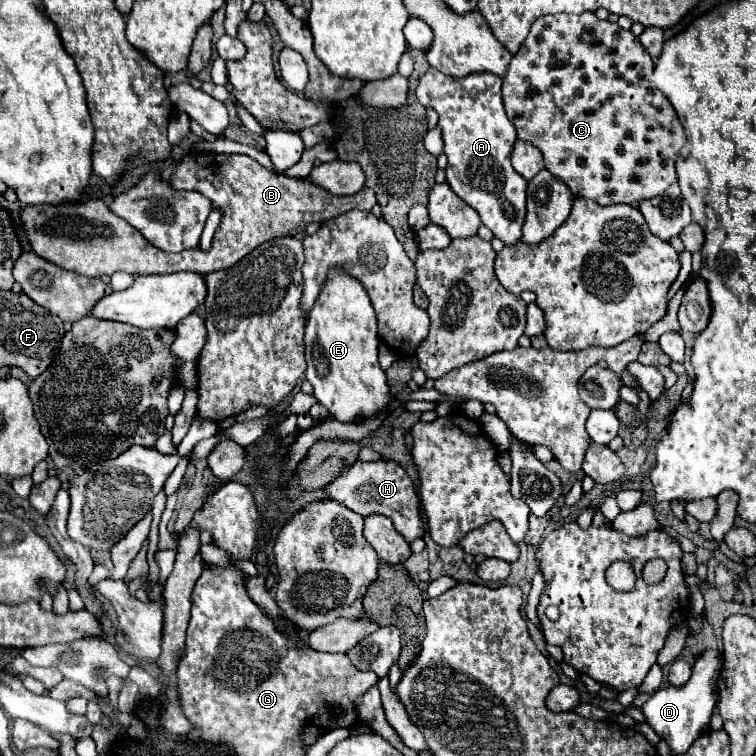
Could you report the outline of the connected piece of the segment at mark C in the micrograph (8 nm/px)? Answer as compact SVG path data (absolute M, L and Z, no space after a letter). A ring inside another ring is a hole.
M585 11L581 15L543 15L541 19L537 19L537 23L533 23L525 43L519 47L519 51L513 55L511 65L507 69L507 75L503 79L503 103L505 103L505 113L507 117L513 121L515 129L517 129L517 139L535 145L545 159L545 167L557 177L561 179L575 197L583 197L583 199L591 199L599 205L609 205L609 203L627 203L637 207L639 201L643 199L653 199L657 195L663 195L669 185L673 185L677 181L677 173L675 173L675 163L677 163L677 155L681 151L681 147L685 145L685 131L683 125L677 117L677 113L673 111L673 105L669 103L669 99L655 87L651 85L649 77L653 73L653 59L649 57L649 53L643 49L643 45L639 43L639 37L635 37L631 31L621 29L617 23L611 21L601 21L595 17L595 13Z

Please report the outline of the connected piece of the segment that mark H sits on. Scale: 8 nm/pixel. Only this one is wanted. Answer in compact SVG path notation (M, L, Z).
M383 459L371 461L371 463L355 461L333 483L329 483L327 491L333 501L343 503L345 507L359 513L361 517L367 517L367 511L379 511L381 515L389 517L395 529L399 531L399 535L403 535L407 543L423 537L423 523L421 523L421 511L419 511L421 505L419 505L419 497L415 493L413 481L405 473L405 469L393 461L383 461Z

